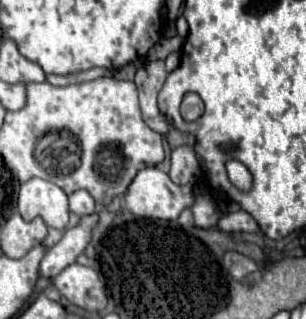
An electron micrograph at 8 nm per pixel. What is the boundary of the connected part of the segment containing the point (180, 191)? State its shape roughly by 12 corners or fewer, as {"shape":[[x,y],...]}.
{"shape":[[158,168],[134,176],[122,208],[154,220],[176,220],[192,206],[192,184],[178,186]]}

